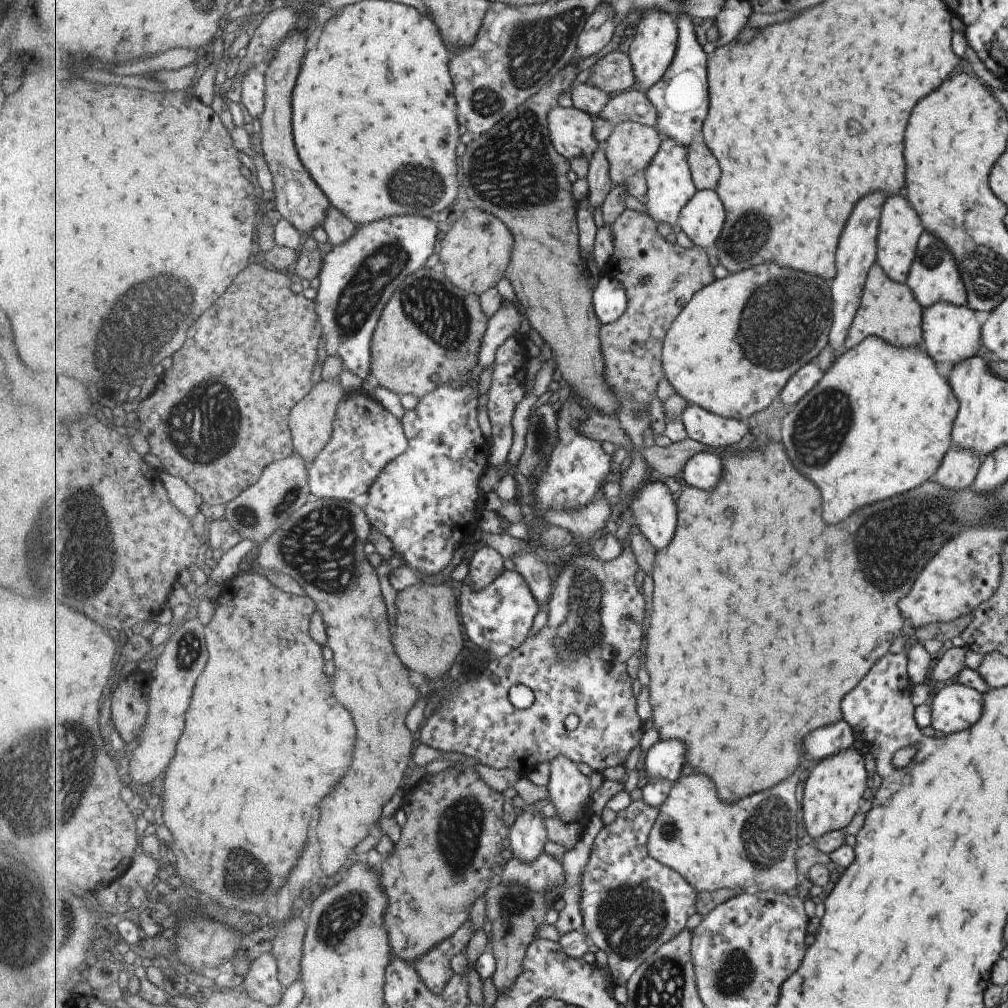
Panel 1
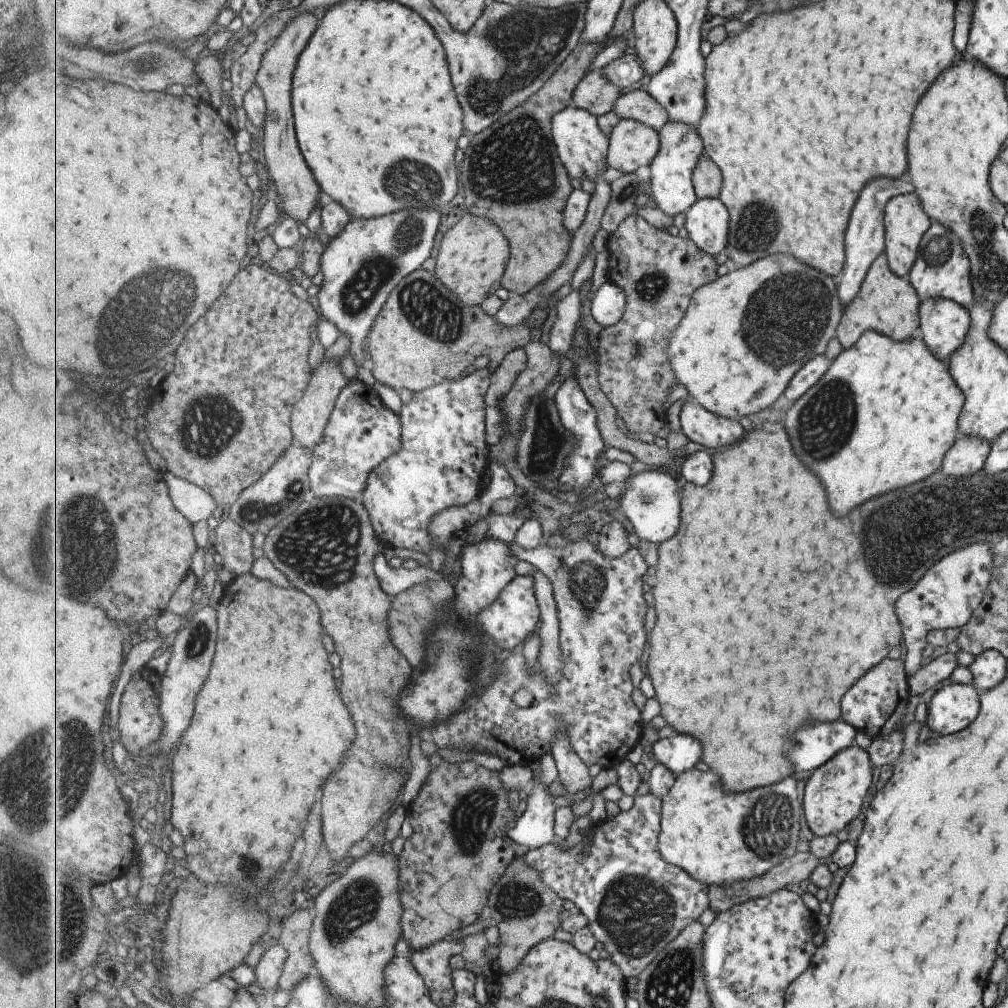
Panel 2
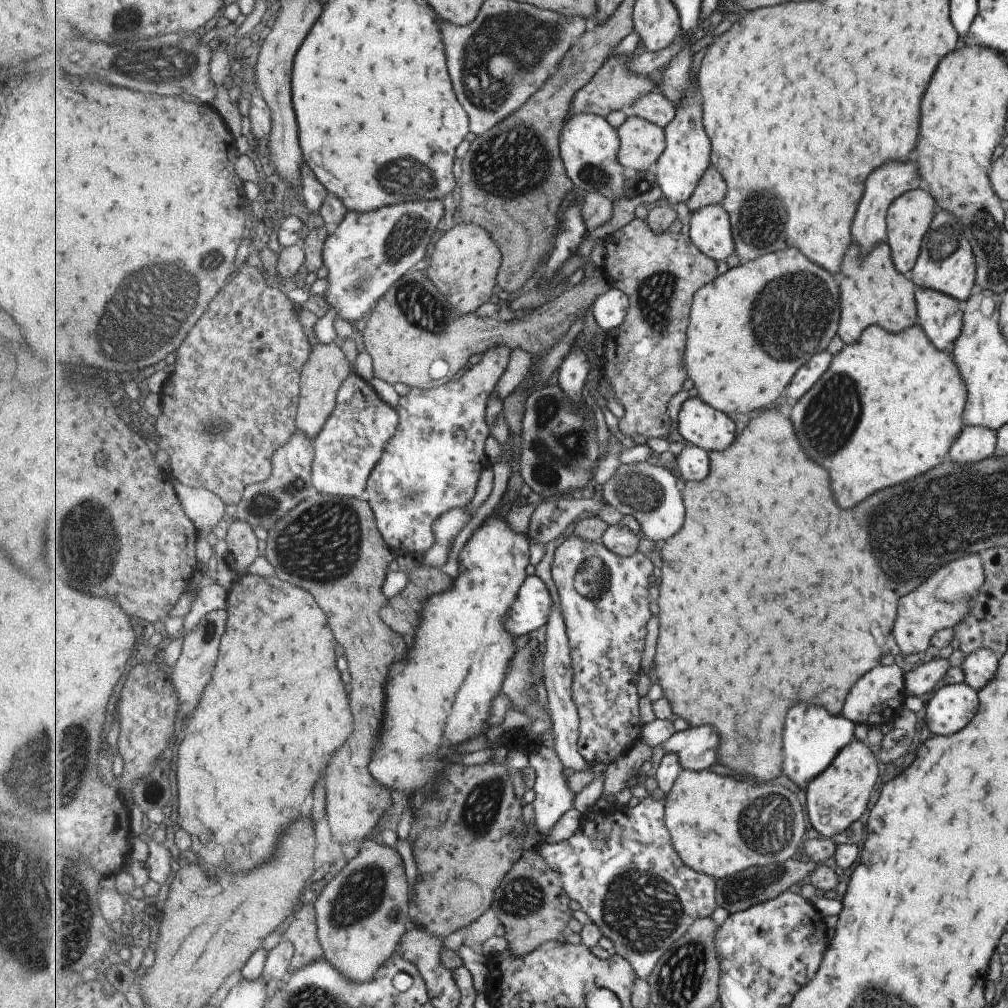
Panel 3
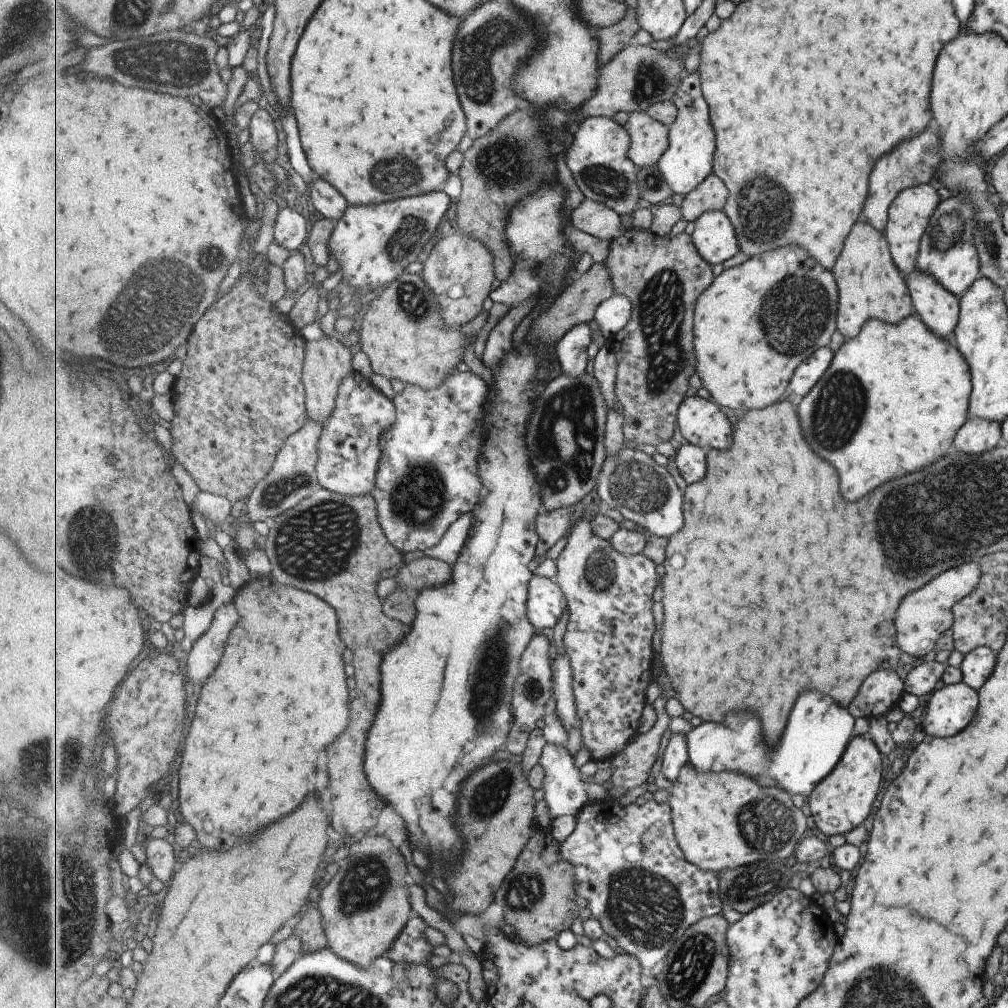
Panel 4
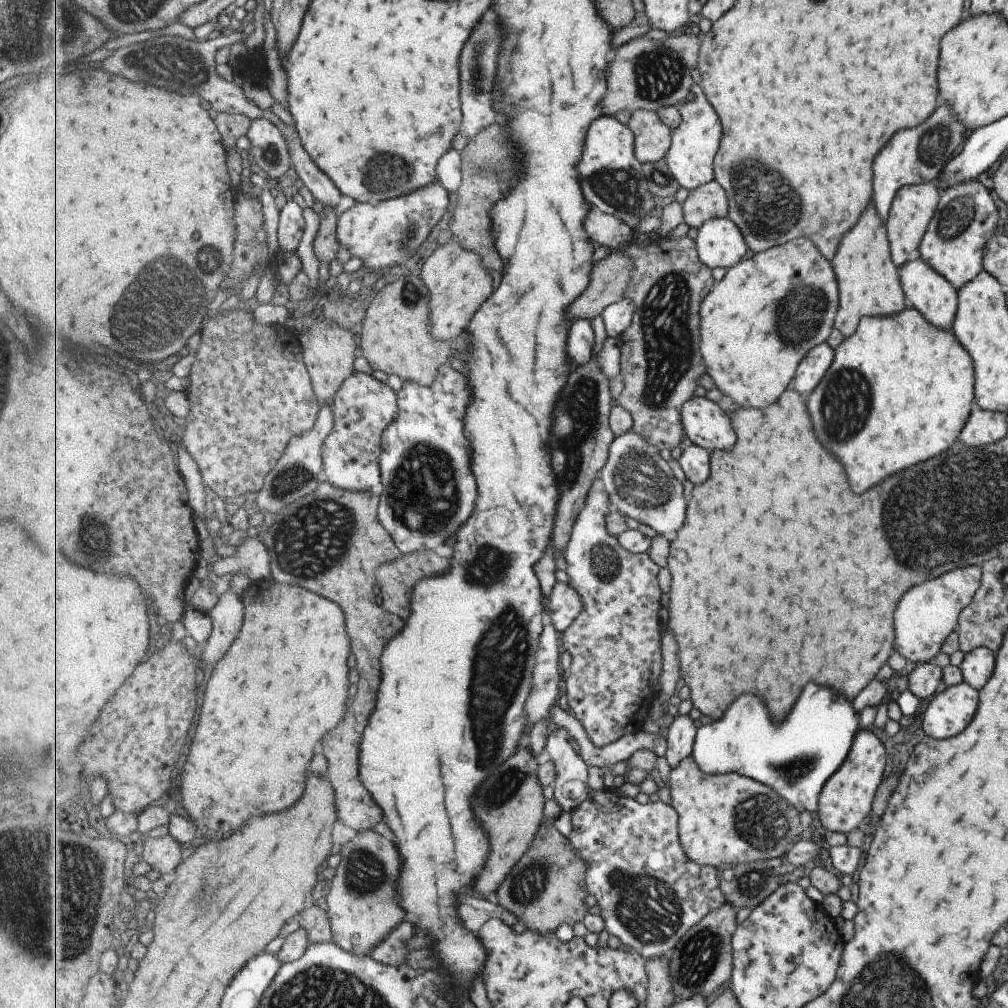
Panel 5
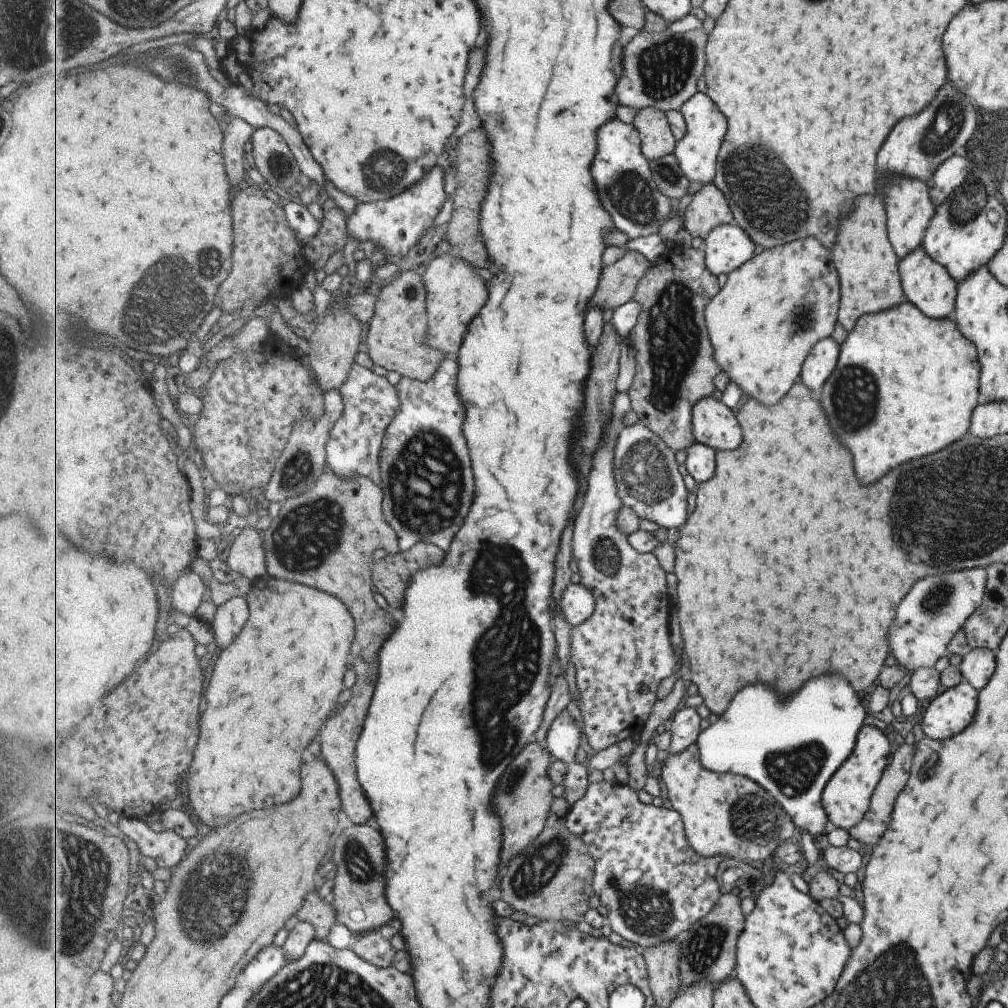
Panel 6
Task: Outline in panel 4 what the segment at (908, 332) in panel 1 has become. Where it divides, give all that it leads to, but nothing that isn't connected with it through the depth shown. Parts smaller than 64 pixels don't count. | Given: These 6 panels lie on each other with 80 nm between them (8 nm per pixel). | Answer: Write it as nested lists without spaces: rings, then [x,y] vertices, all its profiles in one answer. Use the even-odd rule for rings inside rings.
[[[857,220],[852,226],[831,270],[837,282],[837,290],[839,290],[837,332],[844,339],[855,338],[865,321],[877,319],[896,325],[912,313],[912,304],[904,275],[899,272],[890,257],[884,234],[867,221]]]

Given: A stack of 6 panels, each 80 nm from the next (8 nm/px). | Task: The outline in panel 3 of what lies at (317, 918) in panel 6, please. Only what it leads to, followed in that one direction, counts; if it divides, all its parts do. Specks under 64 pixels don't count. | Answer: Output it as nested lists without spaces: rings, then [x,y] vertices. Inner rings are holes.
[[[299,906],[297,916],[284,933],[284,939],[295,946],[295,955],[289,966],[289,973],[297,972],[323,958],[323,946],[319,942],[315,906]]]

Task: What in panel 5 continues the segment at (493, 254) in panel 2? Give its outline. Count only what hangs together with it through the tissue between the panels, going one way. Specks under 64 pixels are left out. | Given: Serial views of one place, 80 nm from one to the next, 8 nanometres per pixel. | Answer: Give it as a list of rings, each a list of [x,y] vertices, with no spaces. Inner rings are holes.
[[[452,239],[439,247],[427,260],[419,274],[430,292],[429,306],[433,316],[431,326],[433,336],[440,341],[459,338],[477,310],[487,302],[493,294],[493,278],[487,270],[483,270],[483,262],[476,251],[466,249],[457,240]]]

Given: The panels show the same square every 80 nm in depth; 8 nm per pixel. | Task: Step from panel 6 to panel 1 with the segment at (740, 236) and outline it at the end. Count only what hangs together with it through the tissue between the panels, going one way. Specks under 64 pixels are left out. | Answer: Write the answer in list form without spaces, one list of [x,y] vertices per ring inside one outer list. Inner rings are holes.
[[[705,189],[681,211],[678,224],[688,238],[700,247],[714,251],[719,246],[728,211],[716,191]]]

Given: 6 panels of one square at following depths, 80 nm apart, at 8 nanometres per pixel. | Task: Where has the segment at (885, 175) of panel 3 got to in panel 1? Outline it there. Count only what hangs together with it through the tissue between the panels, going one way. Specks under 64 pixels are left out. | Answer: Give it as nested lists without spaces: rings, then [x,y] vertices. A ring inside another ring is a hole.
[[[871,194],[869,198],[861,198],[861,206],[853,210],[853,218],[849,218],[849,226],[845,226],[845,238],[841,238],[841,246],[837,246],[837,278],[832,278],[832,326],[829,331],[829,346],[833,348],[836,357],[839,356],[836,350],[844,344],[843,338],[846,338],[846,333],[860,304],[867,274],[876,262],[877,220],[879,220],[879,210],[883,200],[885,200],[885,194]]]

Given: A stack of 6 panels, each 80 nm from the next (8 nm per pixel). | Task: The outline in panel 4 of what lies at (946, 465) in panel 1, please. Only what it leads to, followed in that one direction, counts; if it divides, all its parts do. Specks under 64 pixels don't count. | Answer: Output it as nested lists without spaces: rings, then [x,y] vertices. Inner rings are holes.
[[[969,415],[954,434],[952,445],[965,454],[979,454],[1001,444],[1000,424]]]

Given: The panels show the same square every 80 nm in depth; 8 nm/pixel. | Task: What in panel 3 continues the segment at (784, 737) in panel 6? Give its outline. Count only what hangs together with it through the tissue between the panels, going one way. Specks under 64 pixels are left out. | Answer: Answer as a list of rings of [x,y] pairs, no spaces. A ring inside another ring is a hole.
[[[801,702],[801,706],[795,706],[793,714],[789,714],[789,752],[785,754],[785,770],[779,778],[795,788],[808,787],[809,782],[814,781],[832,765],[837,752],[853,740],[853,728],[855,726],[842,714],[831,716],[821,706],[813,706],[809,702]],[[715,726],[691,728],[663,743],[664,754],[677,754],[682,770],[701,771],[719,762],[719,734]]]

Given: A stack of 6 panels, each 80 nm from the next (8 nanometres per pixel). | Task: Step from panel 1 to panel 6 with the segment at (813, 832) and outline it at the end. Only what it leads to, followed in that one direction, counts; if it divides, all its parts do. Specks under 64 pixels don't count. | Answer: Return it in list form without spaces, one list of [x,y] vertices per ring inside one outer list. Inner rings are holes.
[[[873,725],[861,726],[849,756],[828,778],[821,793],[821,806],[833,828],[851,829],[868,812],[872,793],[875,792],[873,788],[876,788],[890,755],[889,742],[883,732]]]

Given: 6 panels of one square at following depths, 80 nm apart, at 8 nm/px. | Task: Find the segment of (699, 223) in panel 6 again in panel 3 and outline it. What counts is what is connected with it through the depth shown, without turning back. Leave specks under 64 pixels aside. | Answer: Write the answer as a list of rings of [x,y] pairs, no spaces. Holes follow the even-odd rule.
[[[711,166],[708,173],[701,178],[692,201],[687,202],[690,212],[700,210],[703,206],[722,204],[727,196],[727,182],[724,175],[716,167]]]

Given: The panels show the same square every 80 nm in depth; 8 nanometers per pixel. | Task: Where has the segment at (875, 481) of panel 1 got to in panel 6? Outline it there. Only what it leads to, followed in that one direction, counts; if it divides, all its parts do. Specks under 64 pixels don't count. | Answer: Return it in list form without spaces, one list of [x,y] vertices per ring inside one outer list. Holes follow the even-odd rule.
[[[904,300],[887,310],[861,316],[857,320],[855,328],[847,333],[839,346],[836,367],[833,372],[830,372],[831,376],[827,377],[827,382],[821,388],[821,402],[825,402],[825,410],[829,410],[829,418],[833,418],[833,430],[837,430],[837,438],[841,438],[841,442],[845,442],[845,446],[849,446],[849,450],[853,450],[853,458],[857,458],[857,474],[861,474],[861,482],[873,484],[885,472],[899,466],[901,462],[909,462],[913,458],[921,458],[931,452],[937,452],[939,448],[947,446],[947,444],[955,442],[957,438],[961,438],[963,434],[967,434],[973,409],[981,401],[978,387],[980,366],[976,346],[960,333],[951,318],[929,318],[909,301]]]

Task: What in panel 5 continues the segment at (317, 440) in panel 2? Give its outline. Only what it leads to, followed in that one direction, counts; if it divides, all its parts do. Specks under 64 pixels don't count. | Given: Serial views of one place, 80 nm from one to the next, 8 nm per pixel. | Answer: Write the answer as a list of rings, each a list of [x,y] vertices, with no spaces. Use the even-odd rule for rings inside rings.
[[[318,317],[309,325],[307,331],[299,334],[299,341],[304,350],[304,361],[312,376],[315,394],[323,408],[328,405],[329,401],[335,399],[336,394],[344,385],[345,379],[355,371],[353,364],[355,364],[355,358],[360,354],[355,334],[349,328],[339,326],[337,322]]]

